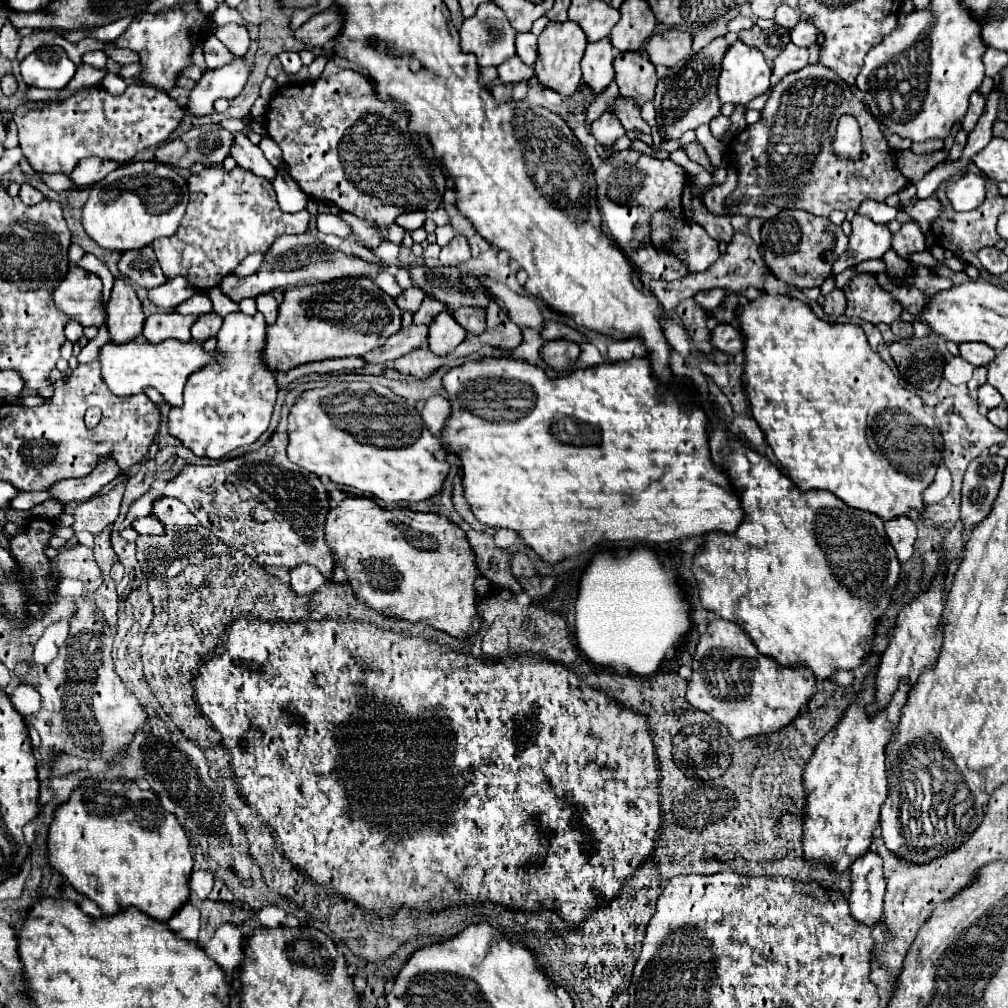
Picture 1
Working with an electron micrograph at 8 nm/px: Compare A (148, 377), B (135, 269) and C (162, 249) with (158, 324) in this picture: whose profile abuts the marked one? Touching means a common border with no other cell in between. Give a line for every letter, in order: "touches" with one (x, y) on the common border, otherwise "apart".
A: touches (164, 340)
B: apart
C: apart

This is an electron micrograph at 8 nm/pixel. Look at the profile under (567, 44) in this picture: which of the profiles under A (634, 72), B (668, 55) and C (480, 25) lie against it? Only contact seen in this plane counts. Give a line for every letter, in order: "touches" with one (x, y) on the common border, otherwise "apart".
A: apart
B: apart
C: apart

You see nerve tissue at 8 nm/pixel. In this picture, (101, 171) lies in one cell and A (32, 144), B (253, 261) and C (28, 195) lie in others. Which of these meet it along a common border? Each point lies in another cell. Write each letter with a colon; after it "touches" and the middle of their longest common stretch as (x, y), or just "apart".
A: touches (97, 157)
B: apart
C: apart

